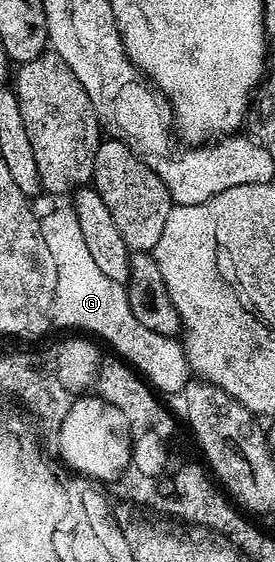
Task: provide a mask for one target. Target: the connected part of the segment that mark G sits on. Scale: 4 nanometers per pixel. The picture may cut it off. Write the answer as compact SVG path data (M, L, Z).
M73 205L58 206L46 215L43 213L40 232L52 256L52 264L56 264L56 292L51 310L53 325L98 334L124 362L142 374L155 391L174 396L183 392L192 376L183 345L175 337L154 333L140 324L132 313L125 285L108 279L92 260Z

